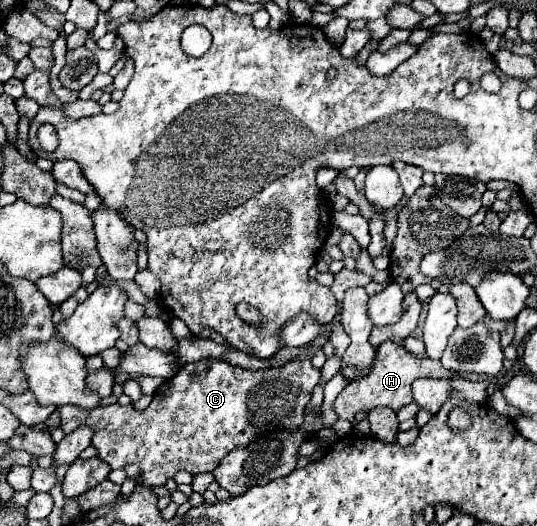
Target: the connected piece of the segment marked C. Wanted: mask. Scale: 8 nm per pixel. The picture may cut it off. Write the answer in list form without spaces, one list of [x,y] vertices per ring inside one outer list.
[[[202,359],[202,361],[196,361],[196,363],[186,363],[186,365],[182,365],[182,369],[180,369],[172,379],[166,379],[166,381],[162,383],[162,387],[156,389],[156,393],[154,393],[154,397],[152,397],[152,403],[150,403],[144,411],[136,411],[136,409],[132,409],[130,405],[122,407],[122,405],[118,405],[118,403],[116,403],[116,405],[108,405],[108,407],[96,407],[96,409],[92,409],[92,411],[84,411],[84,409],[80,409],[80,407],[66,405],[66,407],[60,409],[60,419],[62,419],[62,423],[64,423],[64,433],[74,431],[74,427],[78,427],[80,423],[88,423],[90,427],[94,427],[92,445],[98,449],[98,457],[100,457],[102,461],[106,461],[112,469],[118,469],[118,467],[126,469],[128,477],[134,479],[134,481],[140,483],[140,485],[146,485],[146,487],[162,487],[162,485],[166,485],[166,481],[172,479],[174,473],[180,471],[180,469],[188,471],[188,473],[194,473],[194,475],[206,473],[206,471],[214,471],[214,469],[218,467],[218,463],[222,461],[222,457],[226,457],[230,451],[234,451],[234,449],[238,449],[238,447],[246,447],[248,443],[255,441],[254,439],[266,435],[262,433],[271,433],[278,429],[296,431],[296,429],[304,423],[304,409],[306,409],[306,405],[308,405],[308,401],[310,401],[310,397],[312,397],[312,389],[314,389],[314,385],[316,385],[318,381],[320,381],[320,371],[314,369],[310,361],[302,361],[302,363],[290,361],[290,363],[286,363],[286,367],[270,367],[270,369],[266,369],[266,371],[246,371],[246,369],[240,369],[240,367],[230,367],[230,363],[226,363],[226,361]]]

